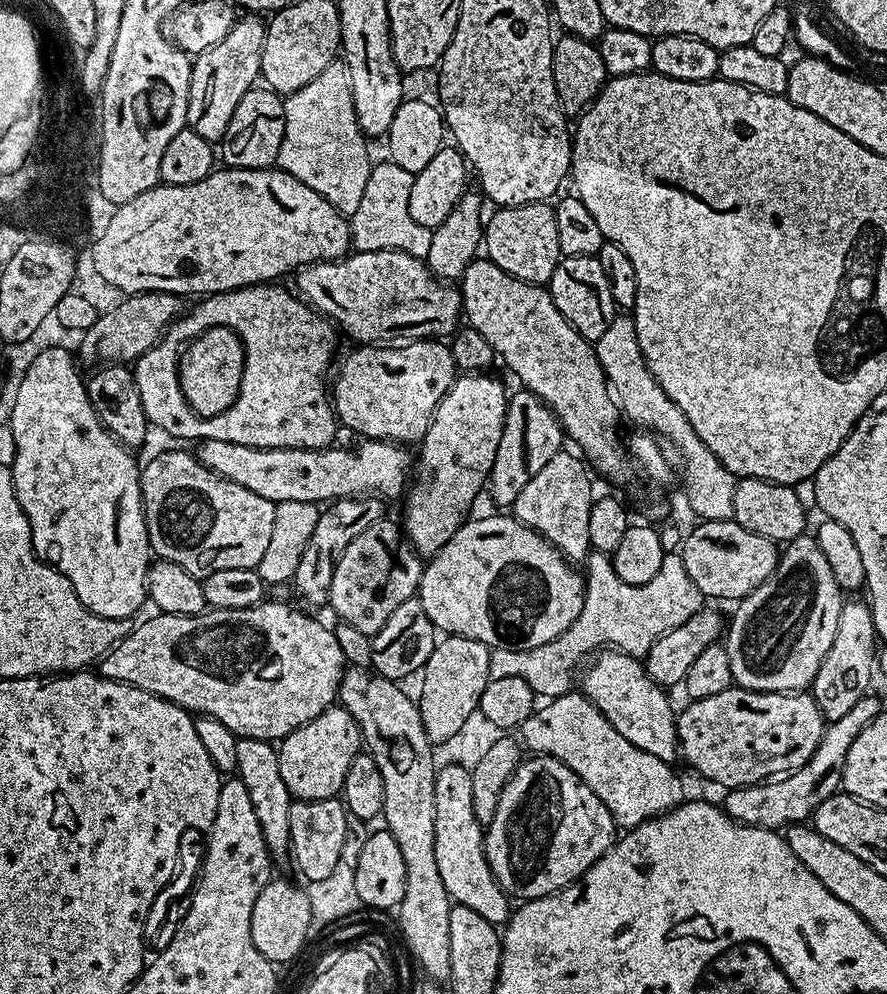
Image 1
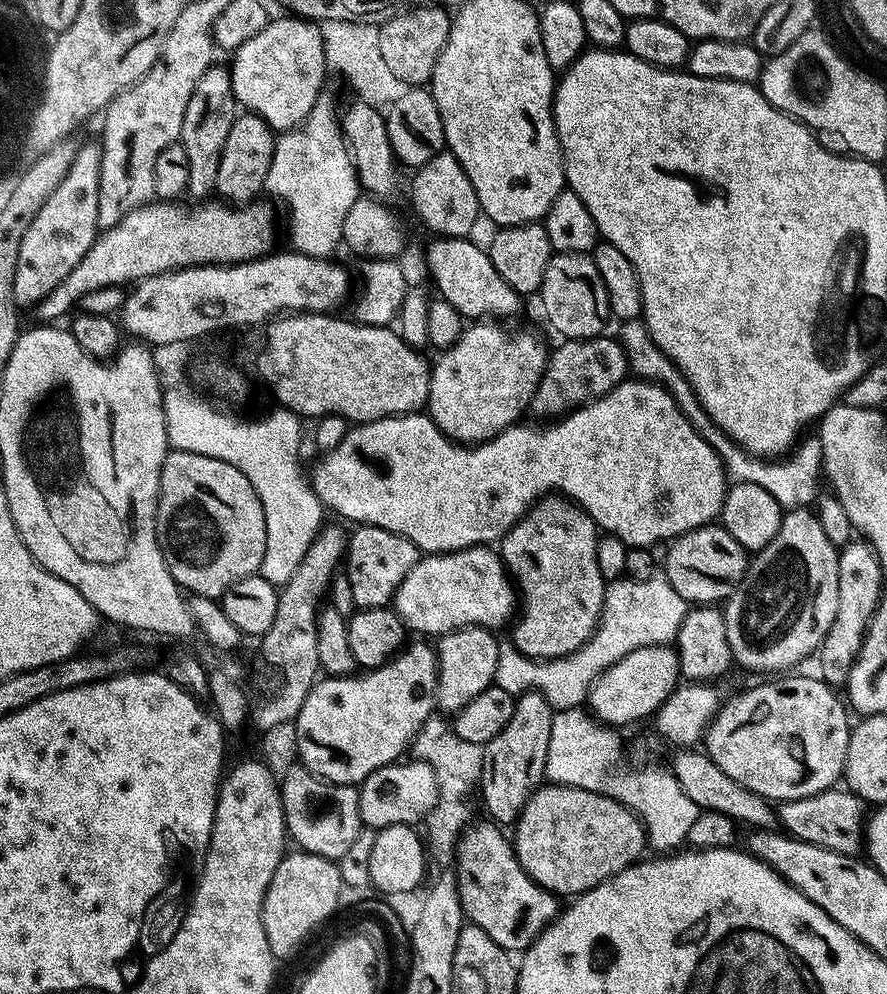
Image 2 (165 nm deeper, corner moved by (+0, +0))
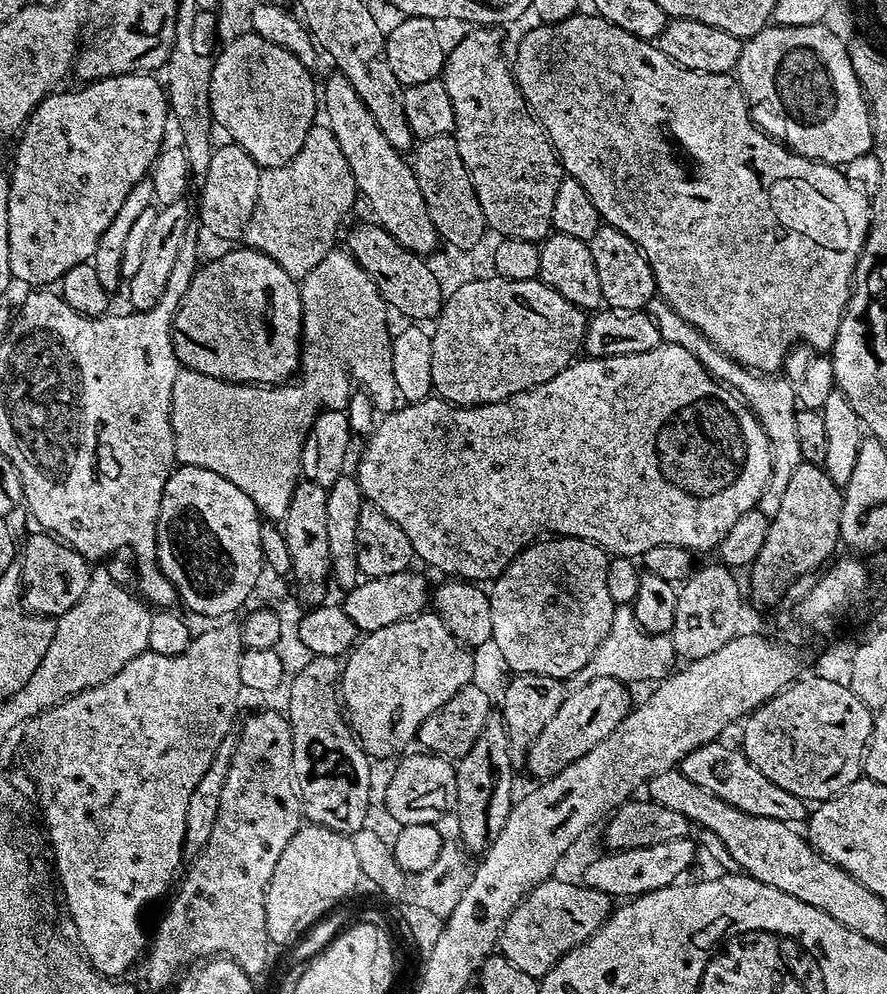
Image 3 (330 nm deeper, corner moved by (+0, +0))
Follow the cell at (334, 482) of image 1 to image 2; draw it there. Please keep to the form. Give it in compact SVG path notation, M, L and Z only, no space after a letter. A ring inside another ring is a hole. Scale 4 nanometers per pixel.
M627 378L621 381L616 388L610 390L602 397L598 397L596 400L591 400L586 404L581 404L580 407L573 409L567 415L563 415L559 418L553 419L551 422L534 422L538 424L524 424L525 422L517 422L509 426L506 430L502 430L494 437L492 440L484 440L481 444L473 444L471 446L465 446L455 440L452 440L447 436L440 427L432 420L431 416L425 414L423 411L418 412L409 412L407 414L397 414L395 416L383 416L381 420L370 420L367 422L360 422L355 425L345 437L342 438L340 442L333 448L327 449L323 453L324 456L320 461L317 462L313 468L310 468L310 483L312 489L318 494L318 498L324 503L325 509L337 512L340 516L345 516L348 520L353 520L353 525L363 526L366 524L373 524L378 526L382 530L390 530L394 534L402 534L410 542L414 542L414 546L419 548L421 553L424 554L439 554L441 552L457 552L463 548L475 548L477 546L492 546L497 542L504 539L504 536L507 532L514 527L519 520L522 519L524 515L528 512L528 509L536 503L537 500L542 496L547 496L549 494L563 494L567 499L571 500L574 504L579 504L581 508L584 509L584 513L588 515L596 523L597 529L603 530L607 535L617 536L618 539L622 541L623 544L629 545L634 548L648 548L656 544L659 540L664 540L663 542L671 542L680 536L683 532L689 532L695 528L701 528L703 524L713 523L720 515L720 507L724 504L724 495L728 493L730 487L730 481L726 473L724 472L724 464L720 461L720 456L716 451L713 450L712 444L706 442L706 438L702 438L694 430L694 426L690 426L690 422L686 418L686 414L682 414L682 410L678 406L678 402L674 402L674 398L670 393L661 386L661 384L655 384L652 380L641 380L639 378Z

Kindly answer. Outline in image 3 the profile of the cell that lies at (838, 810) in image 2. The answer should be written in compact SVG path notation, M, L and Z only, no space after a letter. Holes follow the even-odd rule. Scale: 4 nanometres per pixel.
M725 742L703 744L698 750L686 754L678 769L690 782L696 782L705 790L710 790L730 806L744 811L746 814L757 815L761 818L778 819L779 822L795 825L795 820L803 821L809 815L810 808L805 801L800 800L790 790L782 790L782 786L774 786L758 766L746 758L746 754L739 747L731 748Z

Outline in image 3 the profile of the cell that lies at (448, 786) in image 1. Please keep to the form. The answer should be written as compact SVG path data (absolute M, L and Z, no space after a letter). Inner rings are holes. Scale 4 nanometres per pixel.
M549 878L543 880L537 888L532 889L520 904L504 920L504 926L500 929L498 941L499 955L505 958L522 974L542 978L556 963L562 959L572 948L577 948L582 942L586 942L608 919L609 912L614 907L613 897L603 893L602 890L585 887L583 883L571 884L568 880L556 880Z

